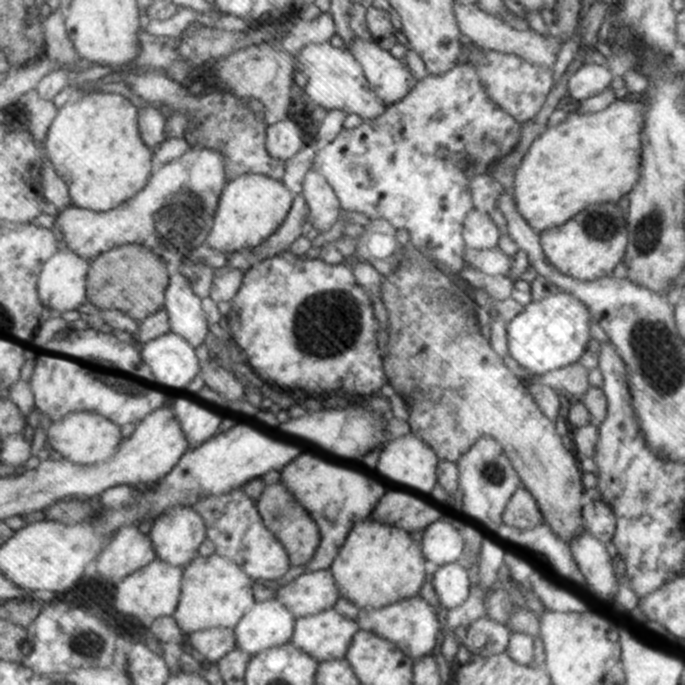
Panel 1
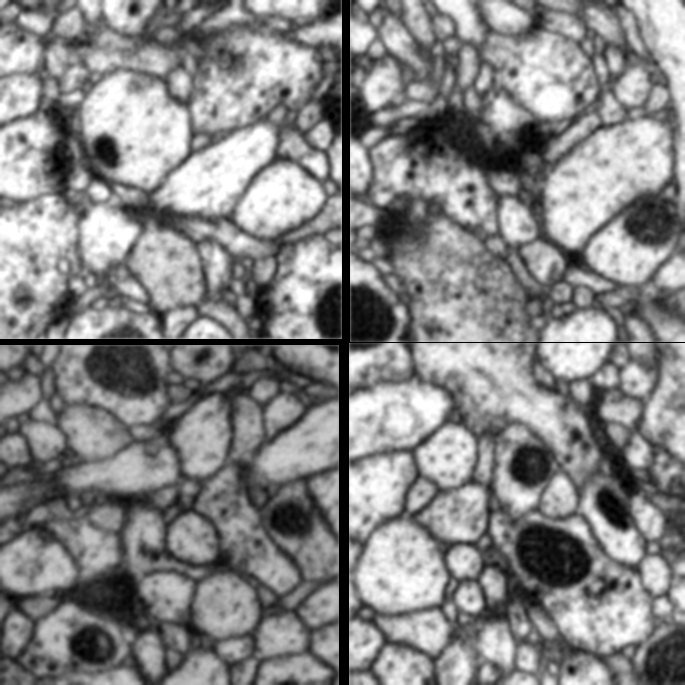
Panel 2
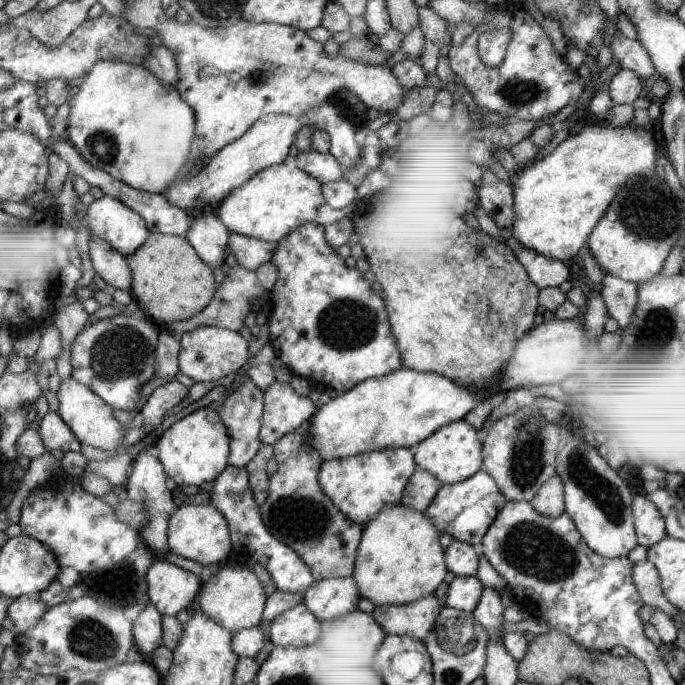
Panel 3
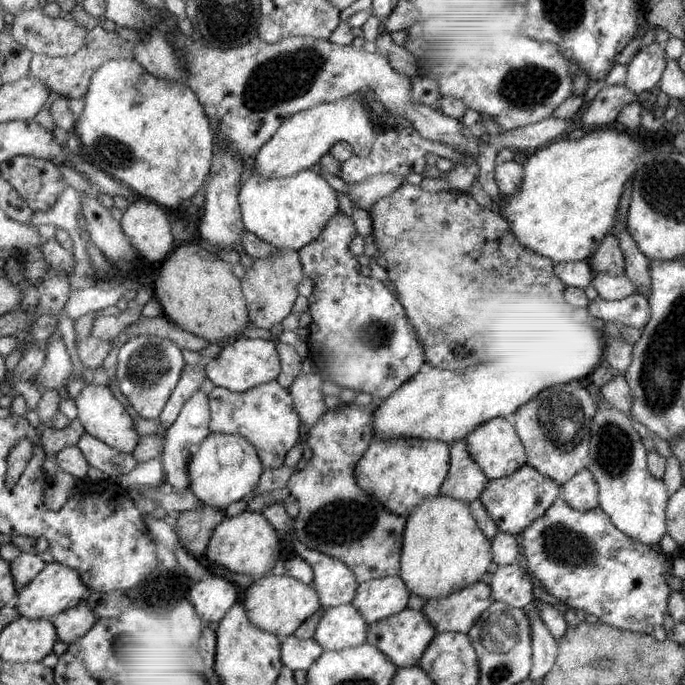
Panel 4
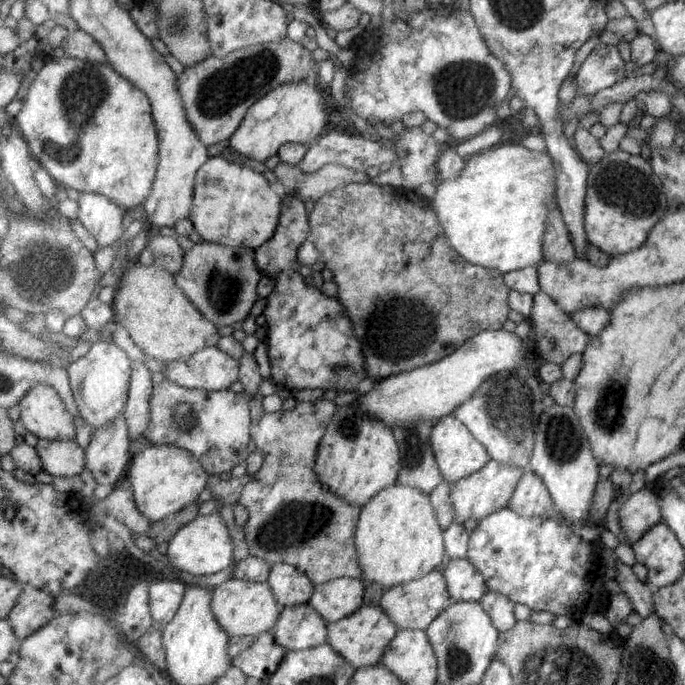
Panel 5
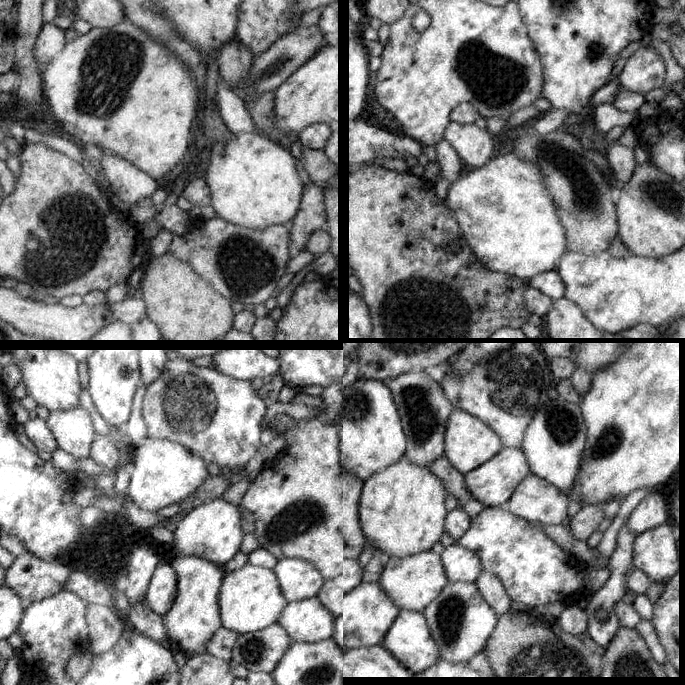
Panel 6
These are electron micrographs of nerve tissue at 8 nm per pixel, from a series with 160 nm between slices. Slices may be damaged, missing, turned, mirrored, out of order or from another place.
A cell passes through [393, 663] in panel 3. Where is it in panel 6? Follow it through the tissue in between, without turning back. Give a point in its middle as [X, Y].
[409, 638]

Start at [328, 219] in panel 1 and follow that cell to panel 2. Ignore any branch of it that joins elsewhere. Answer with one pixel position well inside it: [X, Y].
[355, 170]

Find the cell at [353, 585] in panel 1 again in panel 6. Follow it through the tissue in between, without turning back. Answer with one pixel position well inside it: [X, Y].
[402, 510]

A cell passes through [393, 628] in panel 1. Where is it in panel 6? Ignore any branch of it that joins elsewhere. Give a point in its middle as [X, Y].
[413, 583]

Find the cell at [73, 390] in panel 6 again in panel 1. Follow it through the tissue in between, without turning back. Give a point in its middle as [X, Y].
[86, 438]

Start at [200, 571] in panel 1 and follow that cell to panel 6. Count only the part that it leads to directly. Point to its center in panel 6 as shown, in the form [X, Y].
[252, 599]

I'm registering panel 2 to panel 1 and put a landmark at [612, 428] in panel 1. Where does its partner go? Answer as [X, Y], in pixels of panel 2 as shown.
[648, 430]

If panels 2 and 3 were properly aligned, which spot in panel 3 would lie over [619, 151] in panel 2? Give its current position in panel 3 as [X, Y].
[612, 152]

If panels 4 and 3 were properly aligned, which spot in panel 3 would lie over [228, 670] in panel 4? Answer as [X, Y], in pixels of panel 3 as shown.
[183, 658]

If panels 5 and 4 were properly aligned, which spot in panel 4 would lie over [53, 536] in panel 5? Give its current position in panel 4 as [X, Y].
[101, 531]

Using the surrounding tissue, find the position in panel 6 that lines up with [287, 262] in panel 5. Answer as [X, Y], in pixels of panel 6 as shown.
[307, 249]

